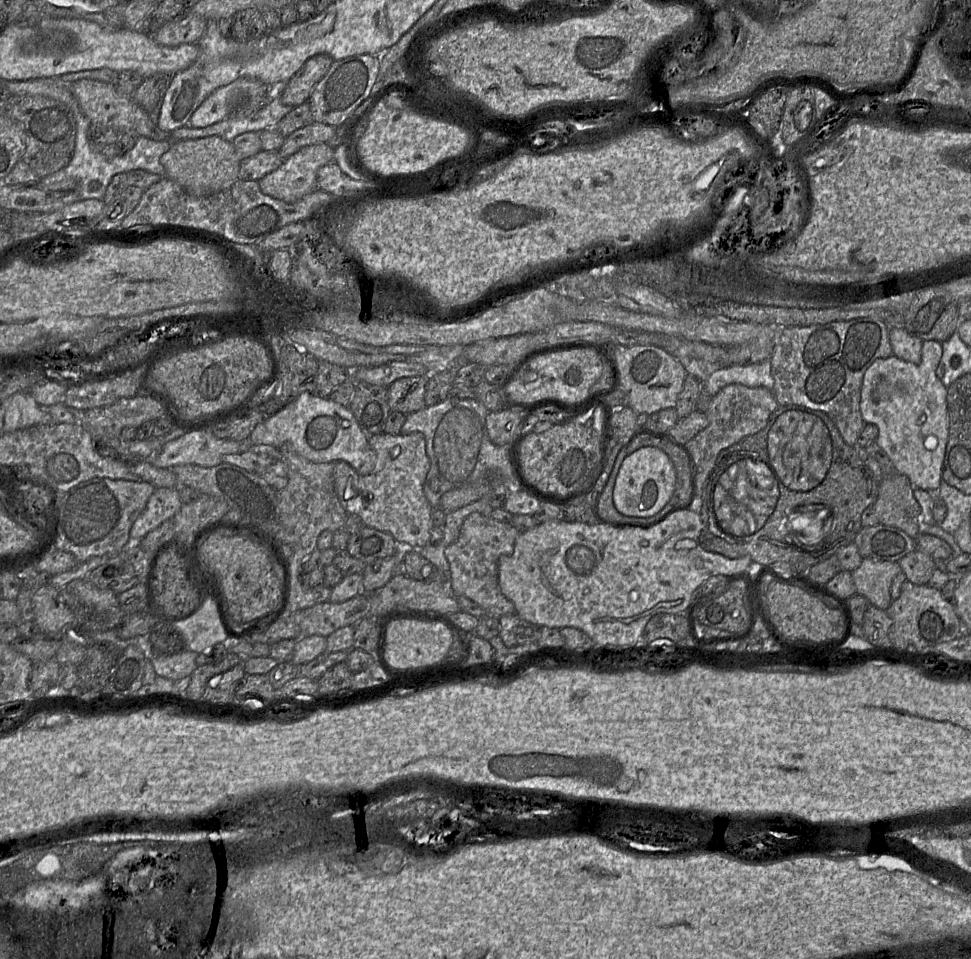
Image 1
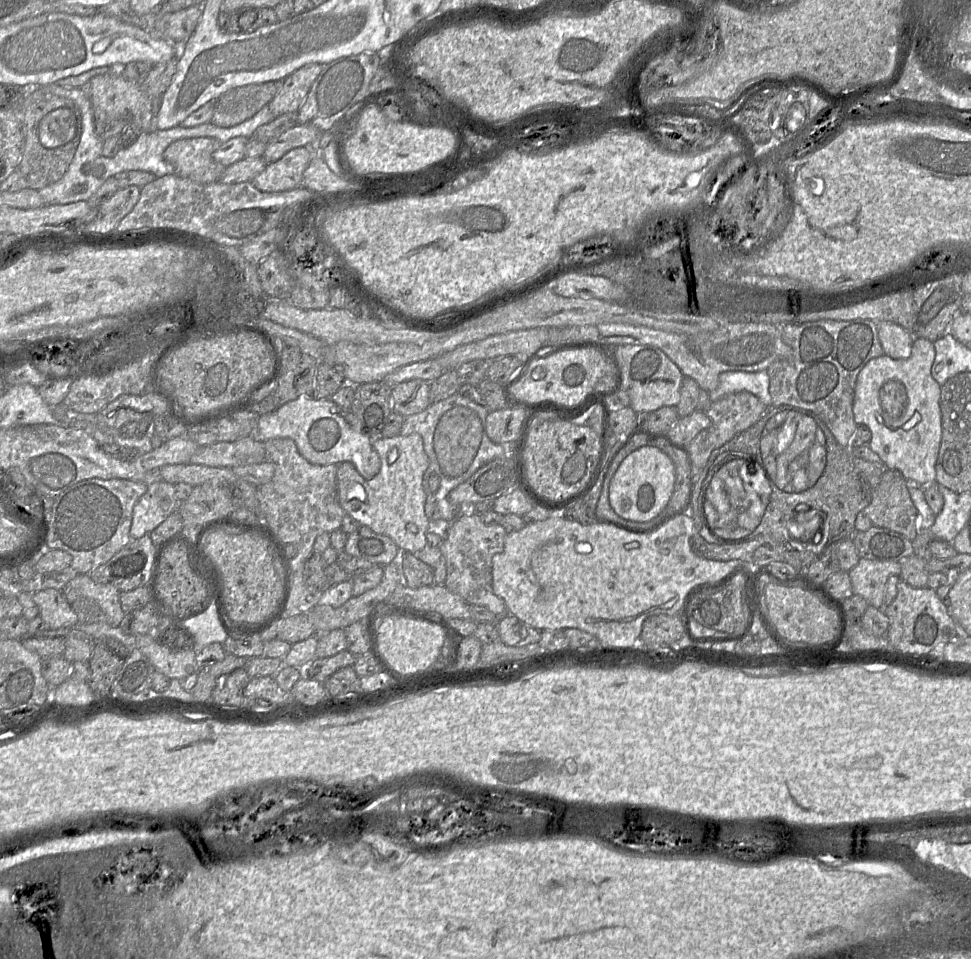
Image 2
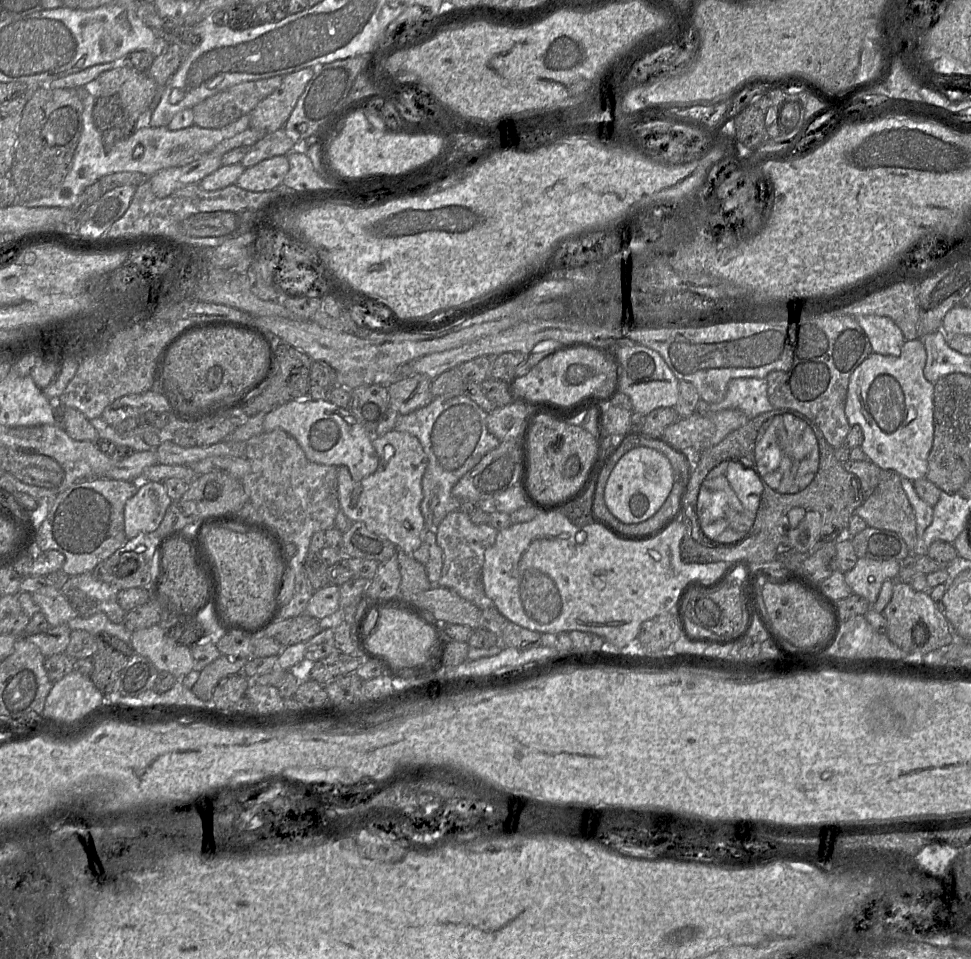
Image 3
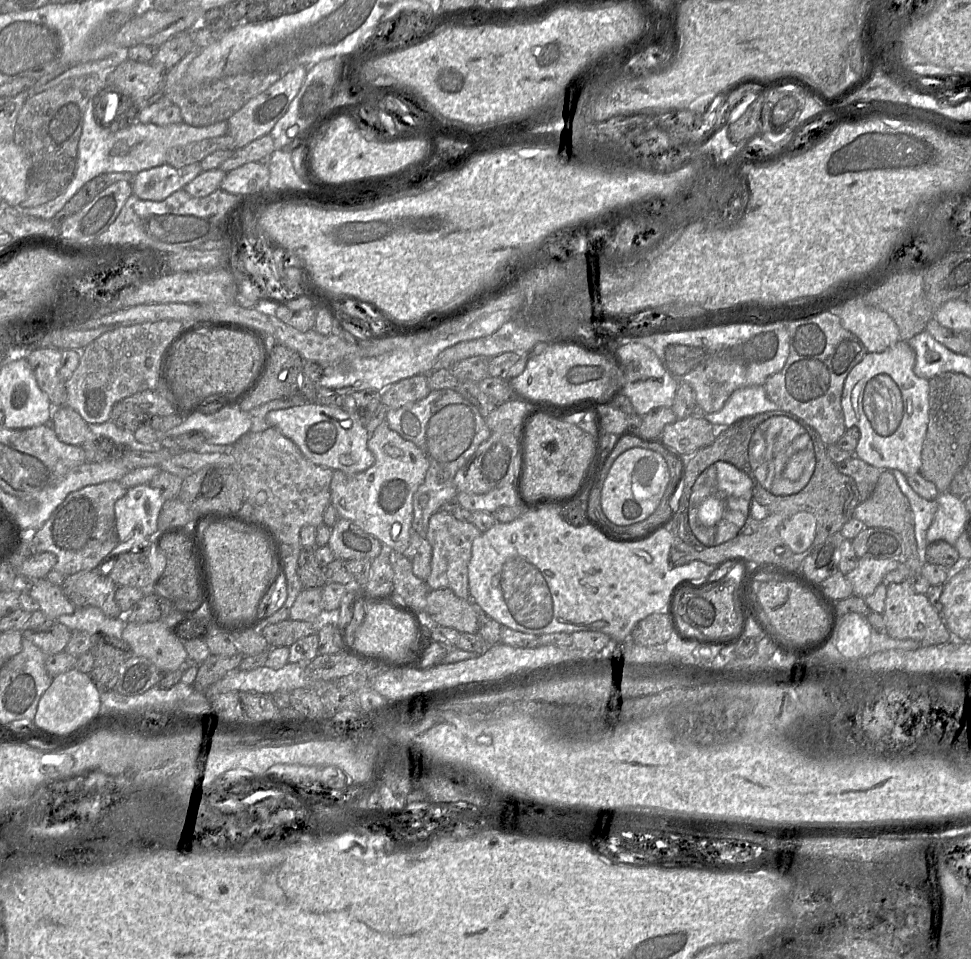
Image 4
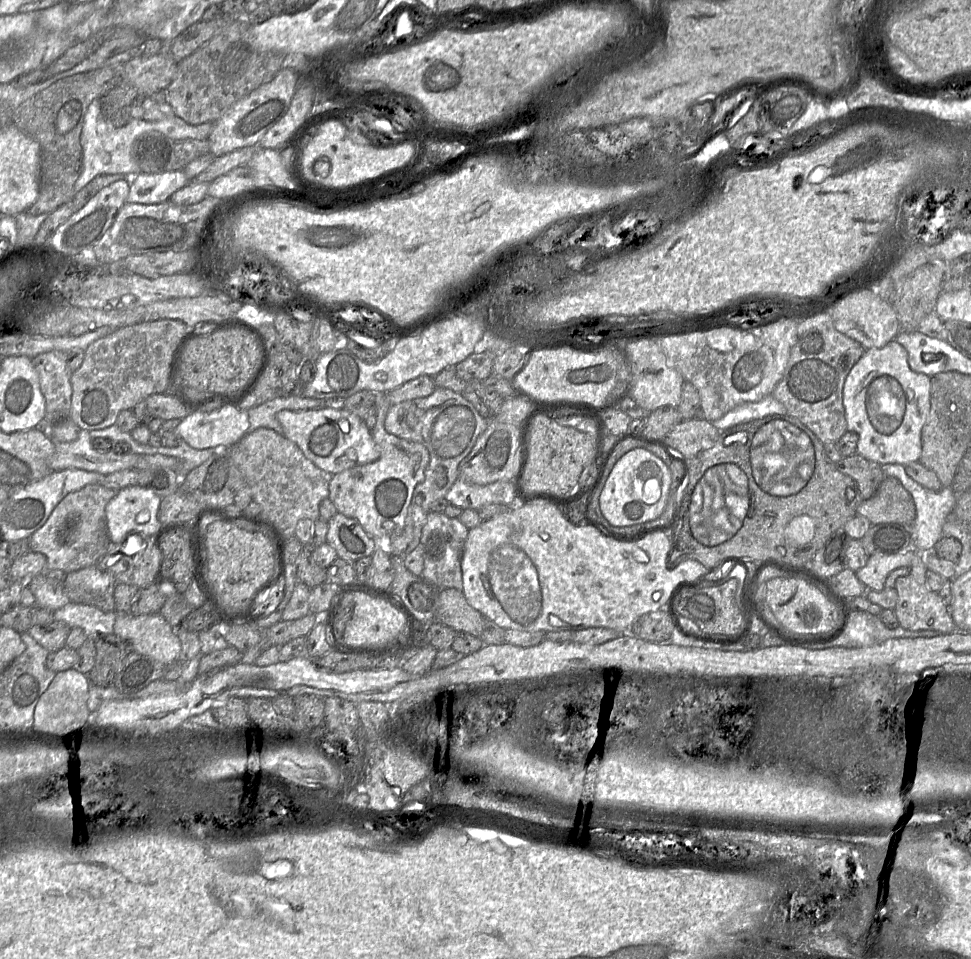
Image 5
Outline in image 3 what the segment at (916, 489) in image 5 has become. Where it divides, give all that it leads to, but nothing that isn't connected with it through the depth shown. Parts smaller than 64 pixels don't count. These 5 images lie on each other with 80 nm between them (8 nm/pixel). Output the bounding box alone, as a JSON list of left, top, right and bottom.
[901,477,933,555]

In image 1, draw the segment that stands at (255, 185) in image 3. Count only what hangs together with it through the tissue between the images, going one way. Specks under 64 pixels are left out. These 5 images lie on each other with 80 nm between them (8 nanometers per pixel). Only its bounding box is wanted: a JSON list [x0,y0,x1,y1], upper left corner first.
[260,143,334,203]

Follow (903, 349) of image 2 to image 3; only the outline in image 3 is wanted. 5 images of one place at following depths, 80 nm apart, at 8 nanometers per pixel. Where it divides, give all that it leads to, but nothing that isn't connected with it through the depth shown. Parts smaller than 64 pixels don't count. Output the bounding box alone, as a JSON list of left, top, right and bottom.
[853,315,906,356]

